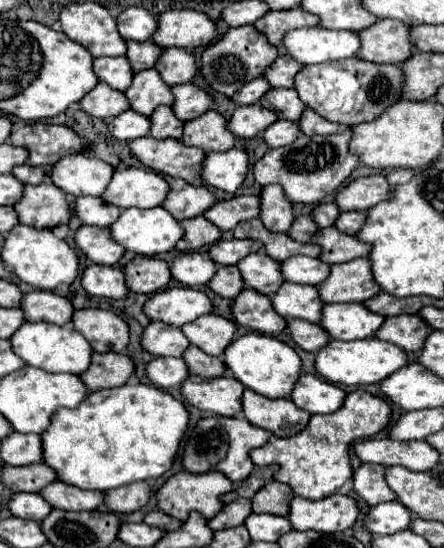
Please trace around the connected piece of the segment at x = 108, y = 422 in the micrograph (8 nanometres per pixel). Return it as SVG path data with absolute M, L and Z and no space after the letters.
M153 385L99 389L89 393L79 407L53 413L51 427L41 435L43 463L55 469L59 481L93 491L157 479L169 471L187 423L185 405Z

